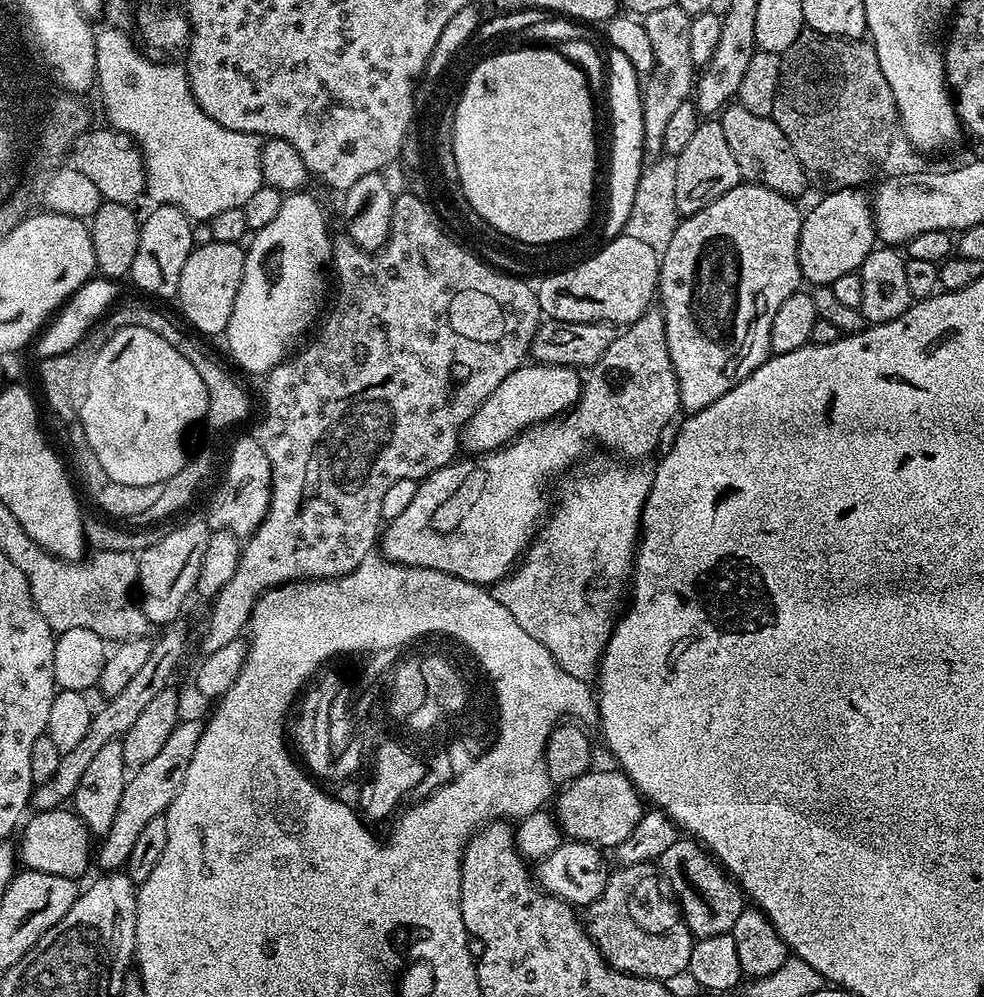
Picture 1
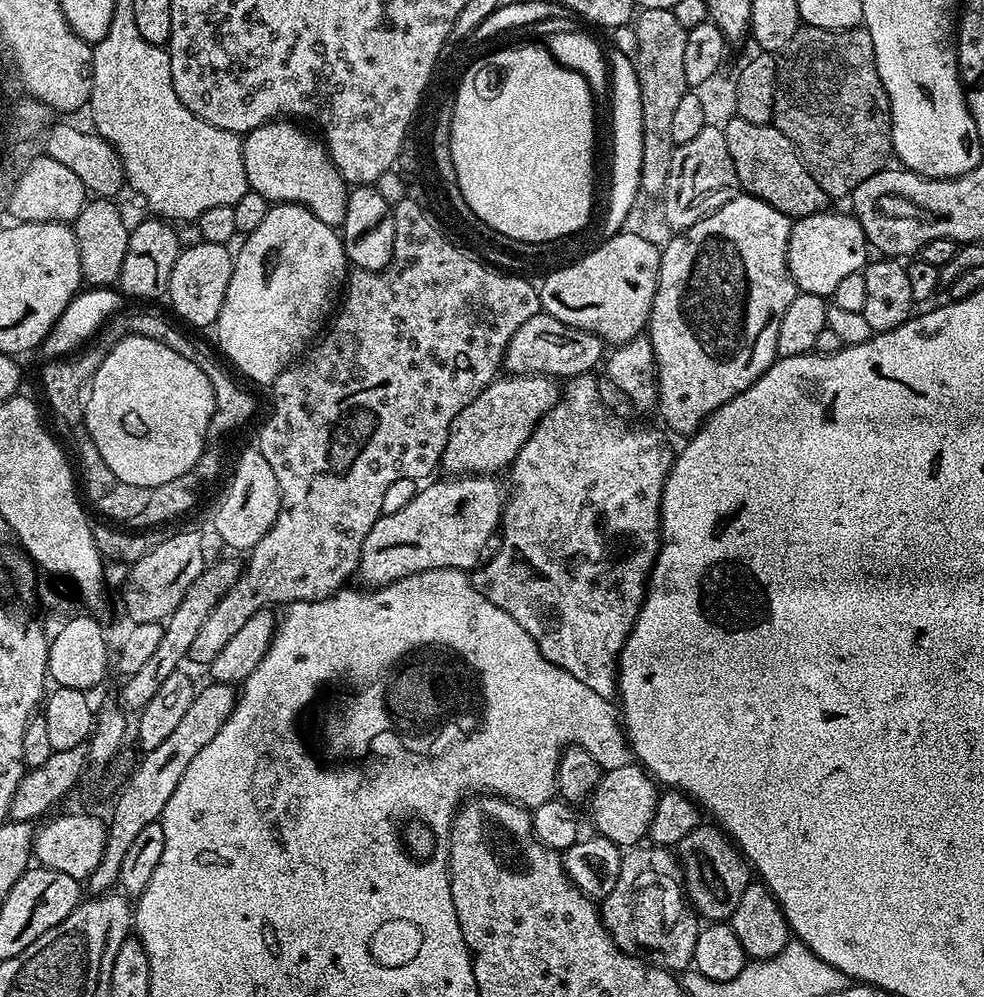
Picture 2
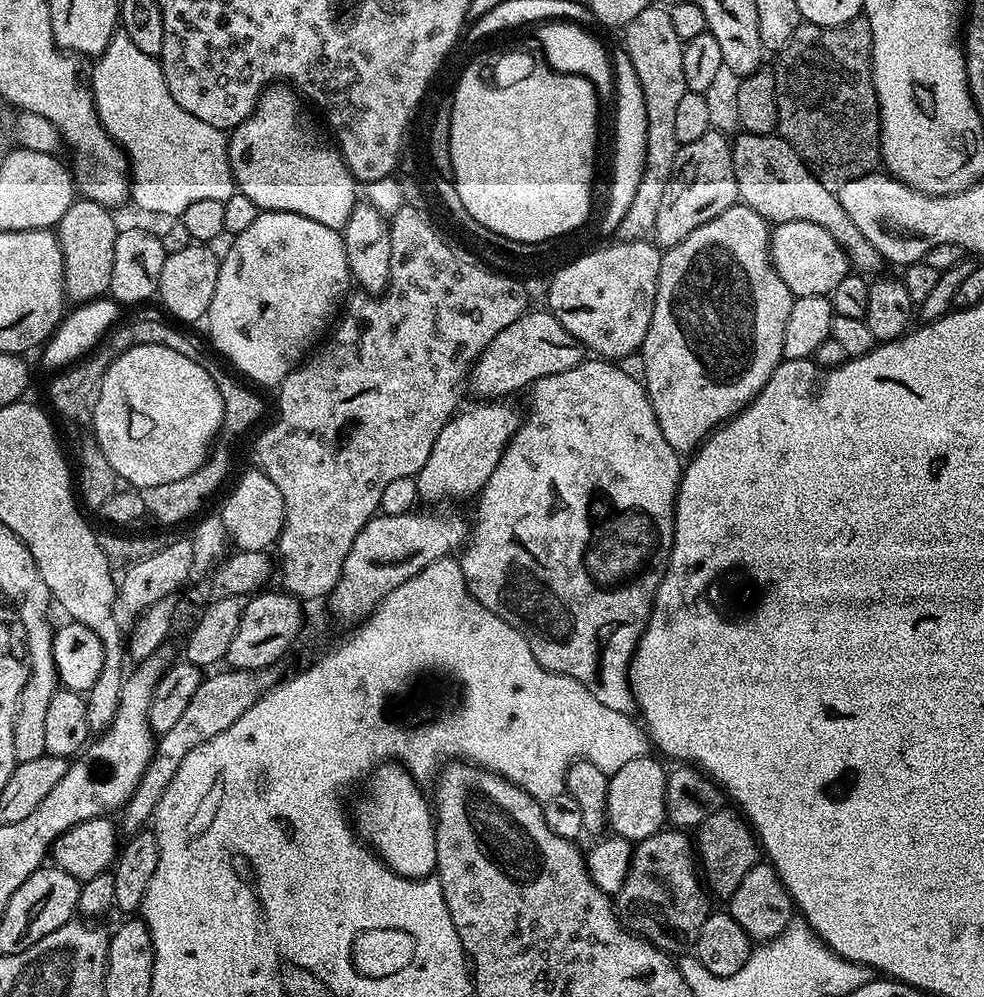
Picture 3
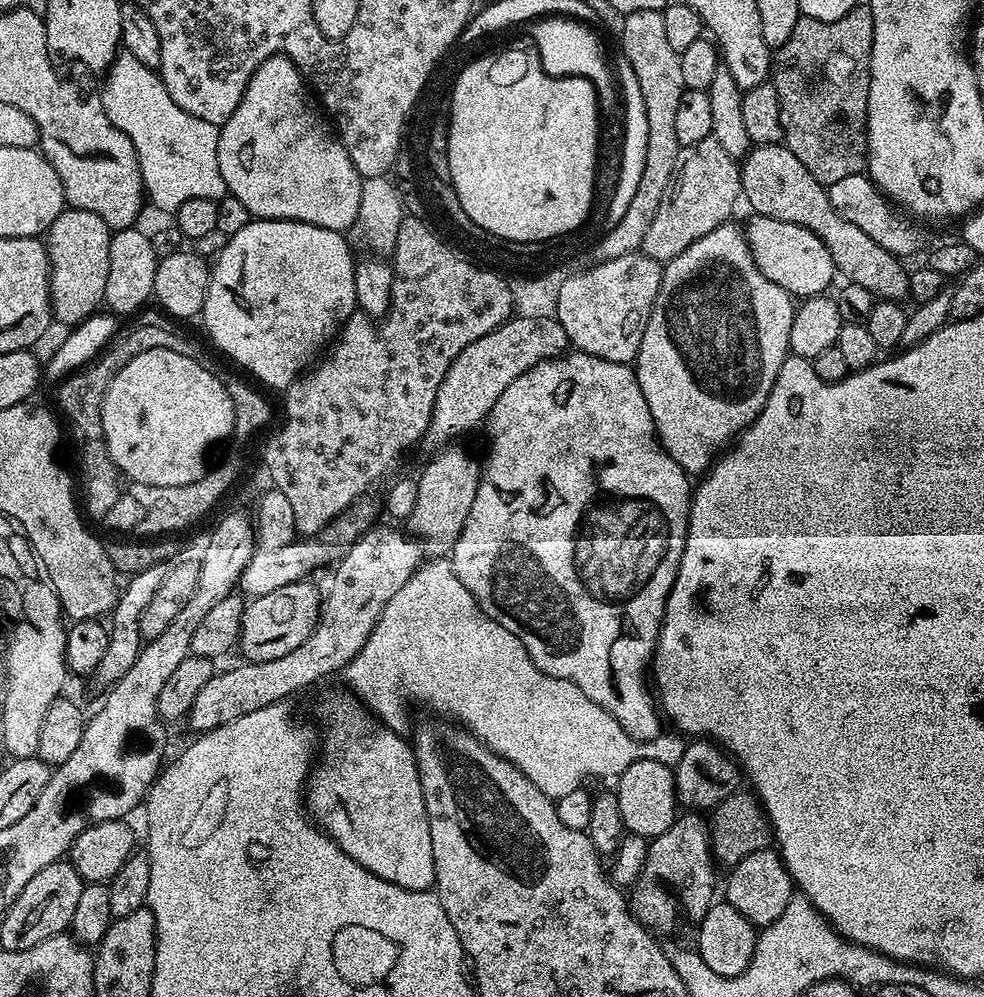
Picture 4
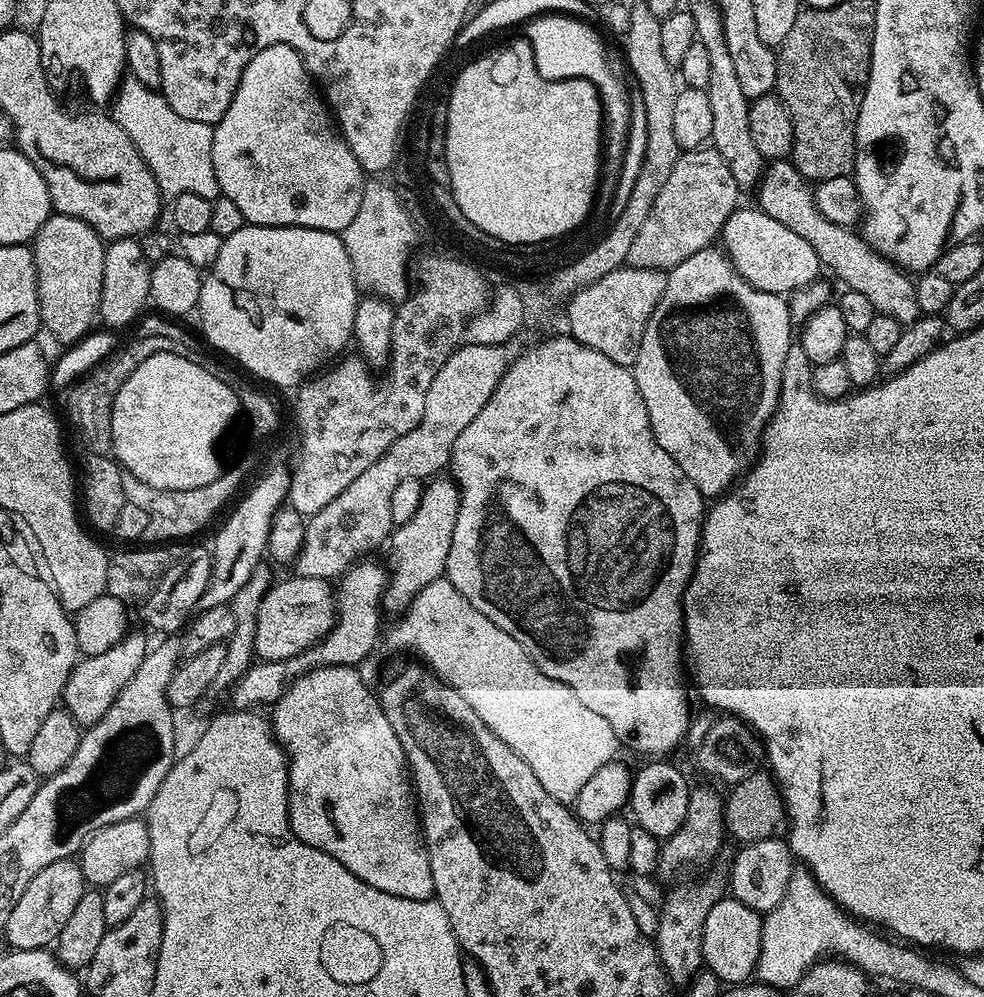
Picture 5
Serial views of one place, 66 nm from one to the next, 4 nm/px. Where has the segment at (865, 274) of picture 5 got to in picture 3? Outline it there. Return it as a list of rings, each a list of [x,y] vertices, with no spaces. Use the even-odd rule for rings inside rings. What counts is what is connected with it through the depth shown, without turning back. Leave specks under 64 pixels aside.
[[[741,131],[739,135],[737,140],[731,141],[734,178],[738,182],[738,194],[740,195],[739,203],[750,206],[750,210],[762,214],[762,218],[773,225],[786,222],[814,222],[814,226],[822,226],[822,230],[830,230],[830,234],[834,234],[838,246],[842,246],[844,253],[848,255],[849,265],[857,273],[869,274],[868,272],[876,271],[879,273],[881,271],[879,268],[885,267],[884,257],[878,254],[878,250],[874,250],[874,246],[870,246],[870,242],[866,242],[862,230],[858,230],[858,226],[854,226],[854,222],[850,222],[850,214],[846,214],[846,210],[842,210],[842,202],[838,202],[836,192],[822,186],[822,182],[818,182],[816,175],[804,165],[802,158],[794,150],[794,146],[790,146],[790,142],[786,142],[784,137],[779,134],[767,136],[766,134],[750,134]]]

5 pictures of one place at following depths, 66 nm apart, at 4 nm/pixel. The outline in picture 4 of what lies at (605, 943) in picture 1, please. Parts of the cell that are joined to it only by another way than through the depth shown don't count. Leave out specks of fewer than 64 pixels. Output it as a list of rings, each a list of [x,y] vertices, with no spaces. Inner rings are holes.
[[[700,814],[677,815],[676,821],[670,826],[670,830],[651,837],[646,862],[642,866],[642,874],[636,879],[635,885],[631,889],[630,907],[636,919],[653,933],[661,934],[660,932],[674,931],[679,926],[683,916],[692,922],[699,922],[714,903],[712,891],[716,888],[717,865],[714,863],[712,854],[710,824],[705,817],[703,820],[702,817],[696,815]]]

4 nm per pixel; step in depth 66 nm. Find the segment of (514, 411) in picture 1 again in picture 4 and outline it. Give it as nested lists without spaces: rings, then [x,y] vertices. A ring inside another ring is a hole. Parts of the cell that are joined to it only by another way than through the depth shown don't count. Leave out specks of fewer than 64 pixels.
[[[456,446],[441,447],[437,451],[440,453],[421,470],[420,476],[415,477],[418,498],[406,521],[407,531],[422,541],[423,551],[425,548],[429,552],[427,555],[432,558],[444,558],[451,553],[462,534],[466,514],[470,512],[473,496],[480,484],[481,461],[475,460],[464,448],[452,447]]]

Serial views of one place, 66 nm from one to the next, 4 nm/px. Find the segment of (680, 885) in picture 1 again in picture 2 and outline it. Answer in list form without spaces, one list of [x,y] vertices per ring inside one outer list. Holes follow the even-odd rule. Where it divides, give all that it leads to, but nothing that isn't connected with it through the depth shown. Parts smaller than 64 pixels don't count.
[[[702,822],[686,838],[682,838],[674,849],[684,891],[697,916],[708,922],[731,921],[746,886],[753,883],[752,865],[744,859],[743,852],[732,843],[732,837],[712,822]]]

